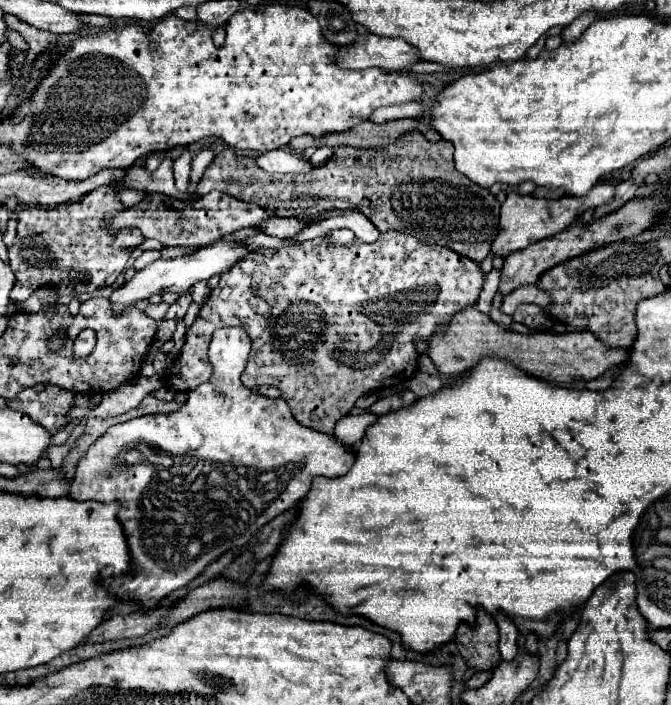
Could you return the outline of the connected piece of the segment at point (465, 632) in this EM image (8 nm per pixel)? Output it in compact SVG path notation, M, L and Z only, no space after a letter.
M481 607L477 611L475 625L461 623L455 639L463 659L467 659L467 663L477 669L489 669L501 661L497 649L497 641L499 641L497 623Z

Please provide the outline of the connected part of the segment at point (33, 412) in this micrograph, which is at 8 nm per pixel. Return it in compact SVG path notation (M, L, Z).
M33 385L23 389L15 399L7 401L7 405L29 415L49 433L55 433L65 425L65 413L73 405L73 393L55 389L53 385Z

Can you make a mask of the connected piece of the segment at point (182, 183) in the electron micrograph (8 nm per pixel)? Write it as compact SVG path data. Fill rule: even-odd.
M185 151L185 153L175 161L175 185L177 185L179 191L188 194L191 163L193 163L193 153L191 153L191 151Z

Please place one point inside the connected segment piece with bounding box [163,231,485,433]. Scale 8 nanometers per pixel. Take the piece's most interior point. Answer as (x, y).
(328, 324)

